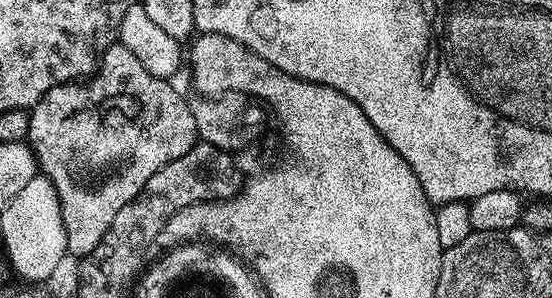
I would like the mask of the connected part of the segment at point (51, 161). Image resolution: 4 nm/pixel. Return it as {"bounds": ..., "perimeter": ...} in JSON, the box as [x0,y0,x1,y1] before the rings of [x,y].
{"bounds":[27,41,198,257],"perimeter":[[[114,41],[101,55],[101,62],[98,63],[92,78],[88,81],[58,83],[29,111],[29,137],[27,142],[33,149],[34,157],[37,158],[40,174],[44,175],[46,179],[50,179],[59,193],[63,227],[67,233],[67,252],[70,256],[80,257],[91,253],[91,249],[95,249],[95,245],[99,245],[99,241],[103,241],[103,233],[107,233],[107,229],[111,229],[111,221],[115,221],[115,213],[119,213],[119,209],[123,209],[123,205],[132,201],[145,188],[147,181],[151,181],[153,174],[159,169],[163,169],[163,165],[175,161],[175,157],[183,157],[183,153],[187,153],[192,149],[193,144],[198,142],[197,122],[193,116],[190,100],[188,98],[185,100],[172,87],[173,85],[168,79],[151,77],[151,73],[147,73],[147,69],[143,69],[142,63],[137,60],[135,53],[131,53],[131,49],[127,49],[119,41]]]}

